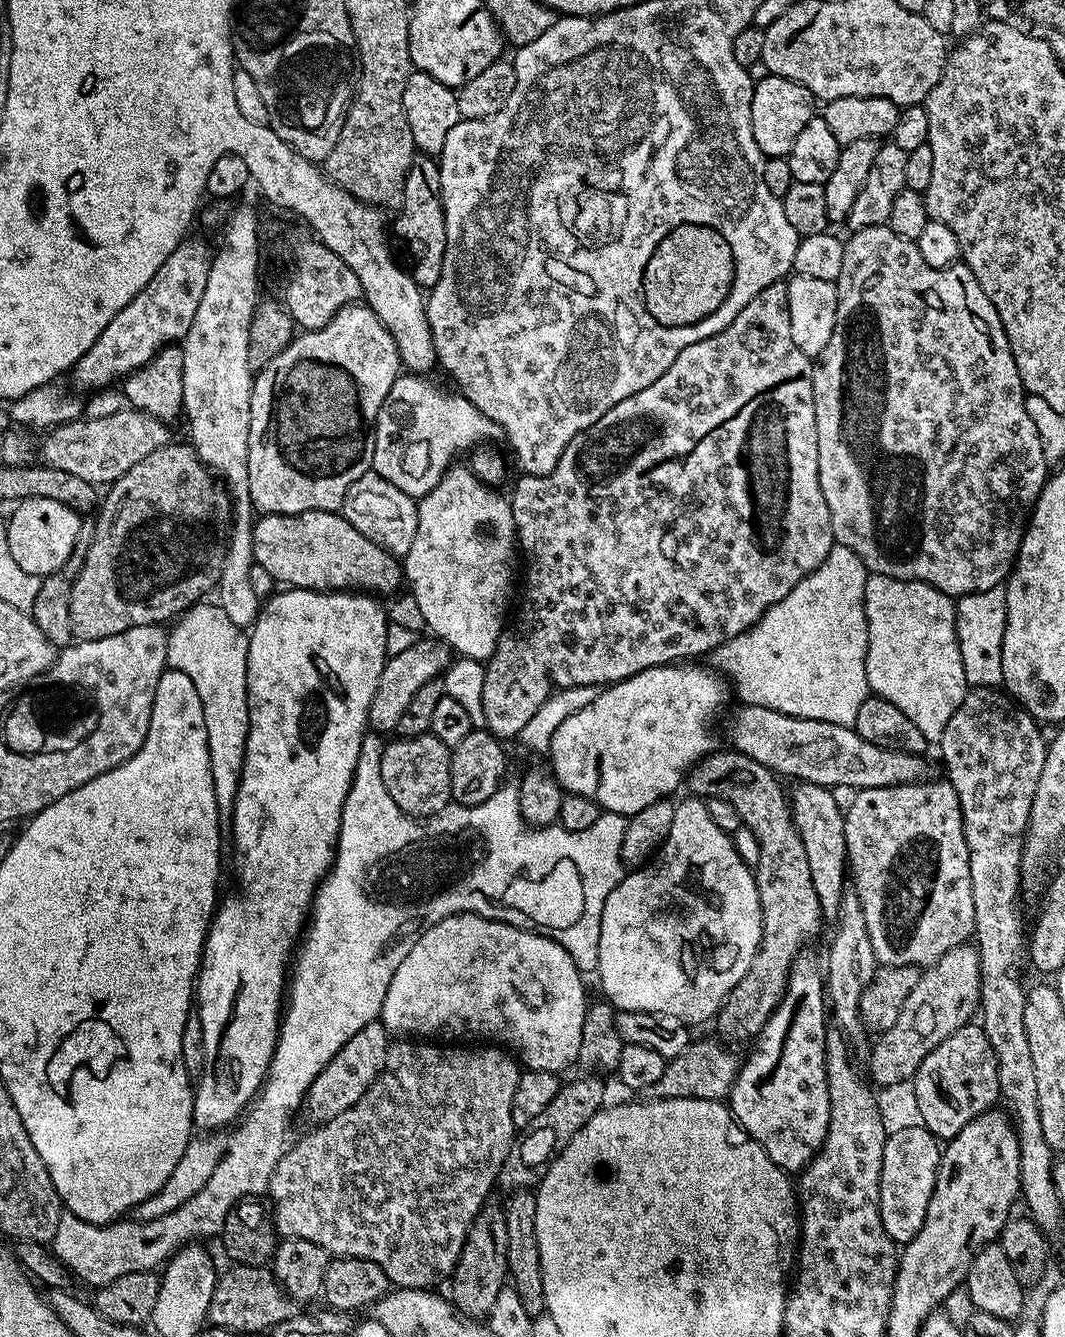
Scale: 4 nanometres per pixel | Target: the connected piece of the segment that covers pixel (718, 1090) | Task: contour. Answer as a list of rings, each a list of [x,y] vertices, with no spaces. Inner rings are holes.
[[[693,1039],[682,1054],[671,1057],[665,1063],[662,1074],[654,1086],[643,1089],[642,1096],[649,1100],[718,1100],[723,1101],[731,1093],[736,1076],[740,1072],[741,1057],[736,1057],[731,1047],[719,1039]]]

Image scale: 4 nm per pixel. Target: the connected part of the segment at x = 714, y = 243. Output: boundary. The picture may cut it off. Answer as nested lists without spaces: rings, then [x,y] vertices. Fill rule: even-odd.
[[[688,222],[698,224],[694,228],[680,228],[664,244],[656,246],[646,272],[646,308],[654,316],[654,322],[664,330],[674,332],[700,332],[702,338],[710,338],[708,322],[724,314],[724,304],[732,296],[734,284],[738,282],[738,258],[736,246],[726,238],[726,234],[708,222]]]

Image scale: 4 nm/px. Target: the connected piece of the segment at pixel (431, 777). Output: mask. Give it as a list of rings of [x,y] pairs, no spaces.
[[[430,734],[423,736],[406,736],[403,738],[392,738],[385,743],[382,754],[382,782],[390,798],[394,798],[394,806],[417,820],[425,821],[429,816],[437,816],[444,808],[448,807],[452,800],[450,790],[450,758],[452,749],[448,748],[438,738]]]

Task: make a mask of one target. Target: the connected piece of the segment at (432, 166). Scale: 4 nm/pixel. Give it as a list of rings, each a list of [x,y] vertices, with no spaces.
[[[417,154],[412,157],[410,170],[406,170],[406,182],[398,201],[400,213],[396,216],[396,236],[408,249],[404,256],[408,259],[407,271],[412,281],[421,290],[430,290],[438,282],[442,274],[442,258],[446,250],[446,218],[444,217],[444,203],[440,201],[440,165],[433,157]]]

